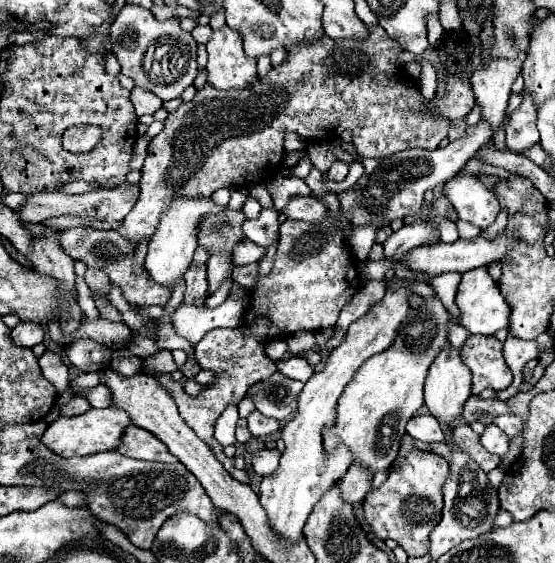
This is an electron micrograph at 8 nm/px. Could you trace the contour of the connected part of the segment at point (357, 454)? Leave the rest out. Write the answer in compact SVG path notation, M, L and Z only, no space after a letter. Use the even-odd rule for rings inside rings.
M436 295L422 297L418 307L410 307L408 317L398 327L398 335L396 335L394 343L390 345L390 349L370 357L370 361L366 361L366 365L362 365L362 369L358 371L358 377L354 377L354 381L346 387L346 393L342 395L342 401L338 401L336 425L330 431L324 433L326 451L332 451L336 447L336 443L342 441L354 453L354 461L370 467L374 473L380 471L380 469L388 469L392 465L392 461L398 455L402 435L406 433L406 429L404 429L406 423L424 405L424 377L426 377L426 371L434 363L436 355L442 349L450 347L448 325L450 325L450 315L448 315L446 307L442 305L442 301Z

